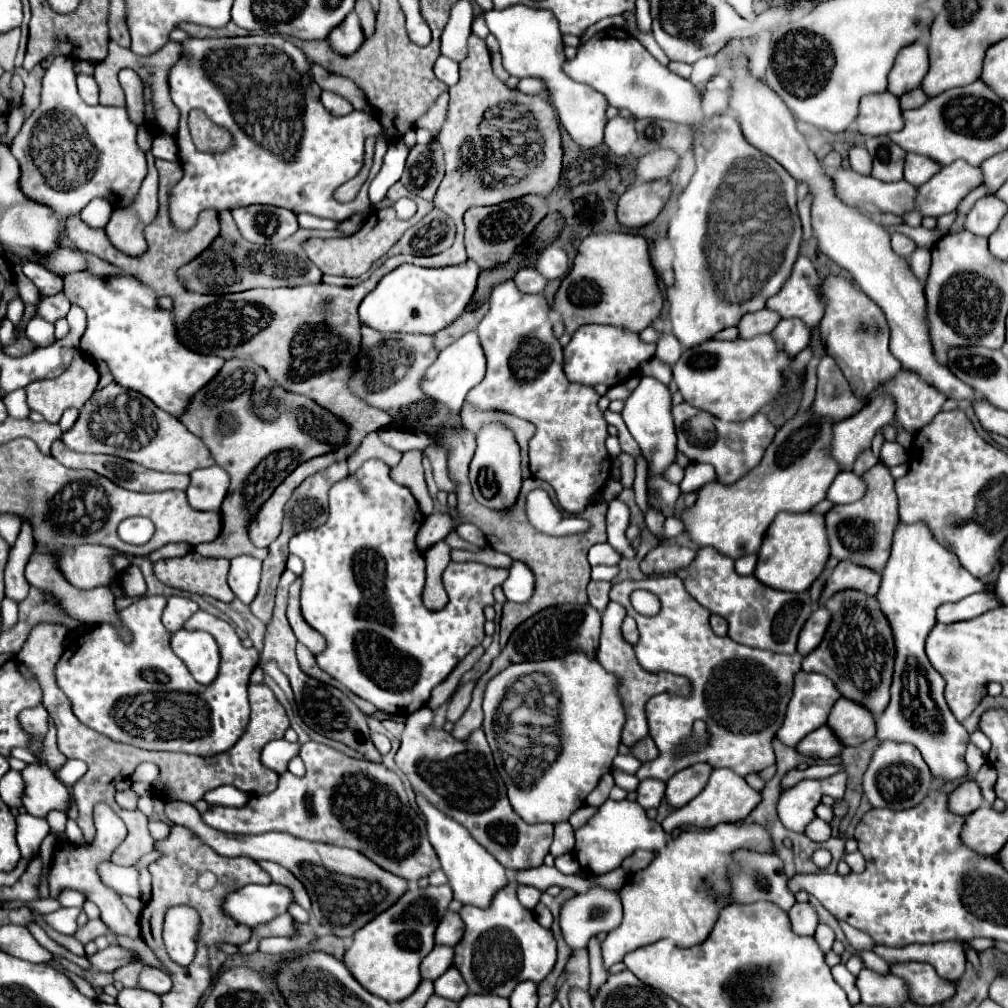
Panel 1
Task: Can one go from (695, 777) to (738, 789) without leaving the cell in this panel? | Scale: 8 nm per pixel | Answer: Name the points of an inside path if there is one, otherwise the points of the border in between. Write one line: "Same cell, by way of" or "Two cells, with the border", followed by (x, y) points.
Two cells, with the border (675, 809), (685, 806), (690, 800), (696, 798), (706, 787), (711, 773), (715, 769)

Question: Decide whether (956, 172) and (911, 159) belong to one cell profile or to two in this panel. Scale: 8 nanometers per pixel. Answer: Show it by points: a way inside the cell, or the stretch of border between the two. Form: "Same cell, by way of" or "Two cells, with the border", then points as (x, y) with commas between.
Two cells, with the border (917, 187), (920, 187), (922, 186), (922, 184), (928, 182), (928, 180), (932, 178), (933, 175), (936, 175), (943, 167)

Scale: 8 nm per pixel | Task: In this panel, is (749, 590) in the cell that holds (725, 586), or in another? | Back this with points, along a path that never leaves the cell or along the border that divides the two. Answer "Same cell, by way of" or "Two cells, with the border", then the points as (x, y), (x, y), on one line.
Same cell, by way of (735, 583)

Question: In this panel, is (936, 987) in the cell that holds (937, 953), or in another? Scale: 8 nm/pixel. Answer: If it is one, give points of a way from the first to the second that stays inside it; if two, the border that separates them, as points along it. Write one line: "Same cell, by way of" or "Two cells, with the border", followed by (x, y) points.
Two cells, with the border (890, 965), (892, 965), (893, 963), (908, 963), (911, 961), (928, 963), (936, 969), (936, 972), (942, 978), (948, 979), (949, 981), (957, 982)

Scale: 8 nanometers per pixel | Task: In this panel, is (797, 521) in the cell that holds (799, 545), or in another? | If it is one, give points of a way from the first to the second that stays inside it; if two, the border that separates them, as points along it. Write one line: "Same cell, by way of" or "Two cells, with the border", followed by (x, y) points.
Same cell, by way of (793, 532)

